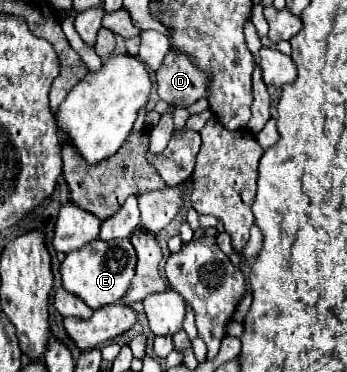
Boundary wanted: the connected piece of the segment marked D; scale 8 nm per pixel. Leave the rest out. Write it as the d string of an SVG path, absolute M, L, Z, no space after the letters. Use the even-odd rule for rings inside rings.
M169 48L157 70L157 84L161 100L189 108L197 100L209 96L211 74L199 68L191 56L179 56L179 52L171 52Z

